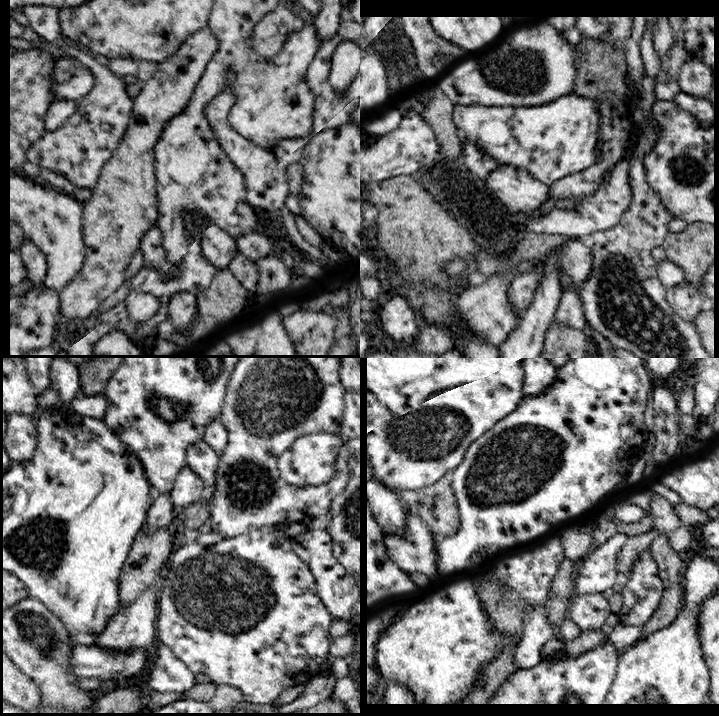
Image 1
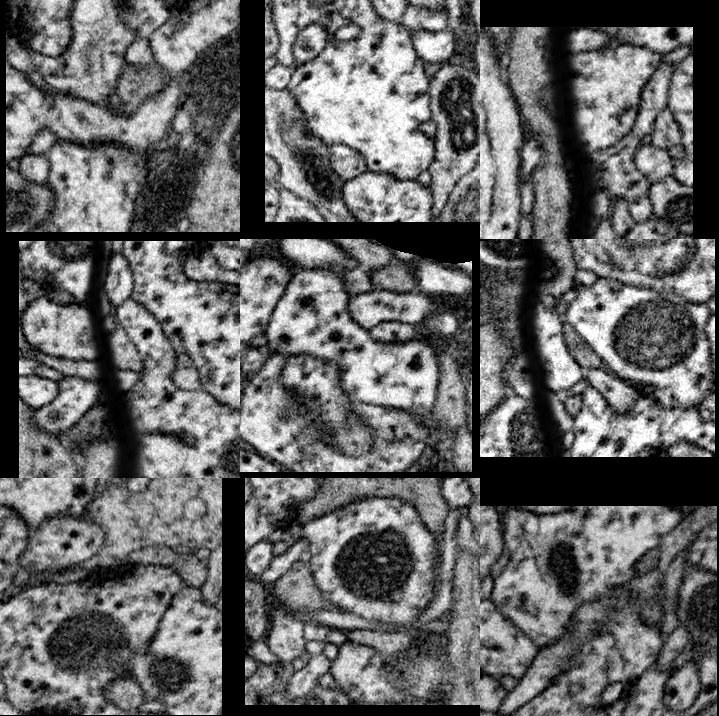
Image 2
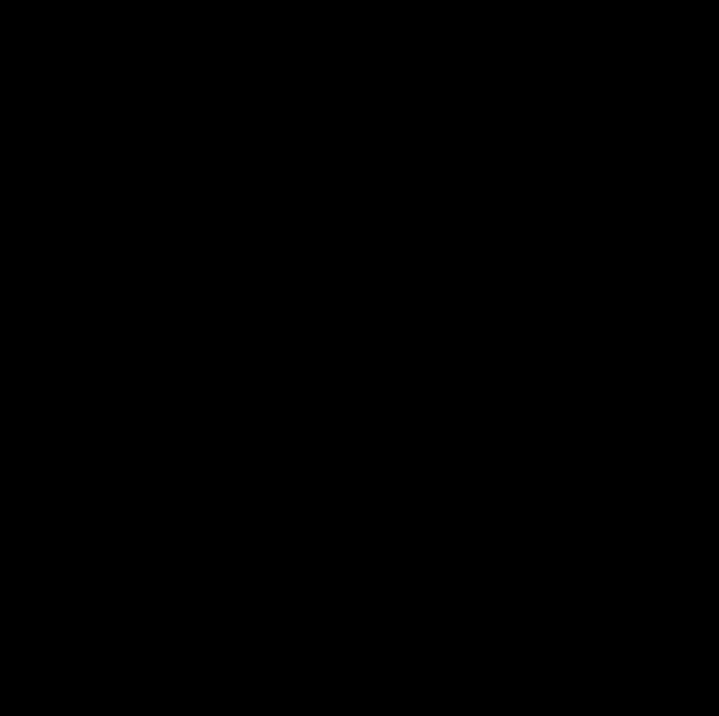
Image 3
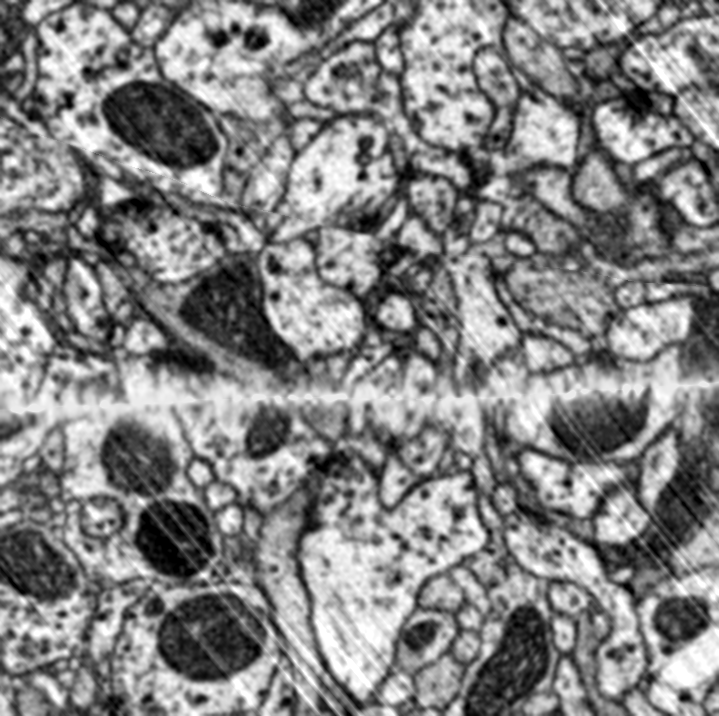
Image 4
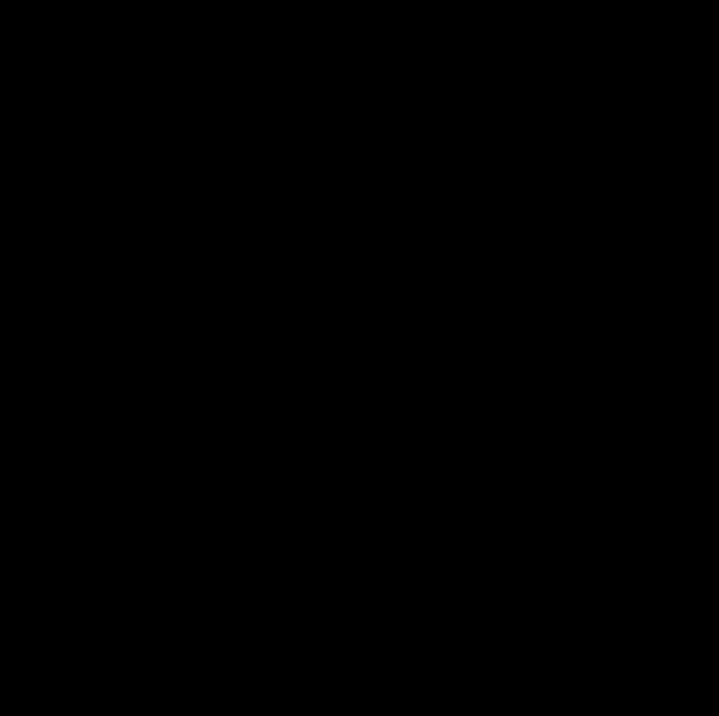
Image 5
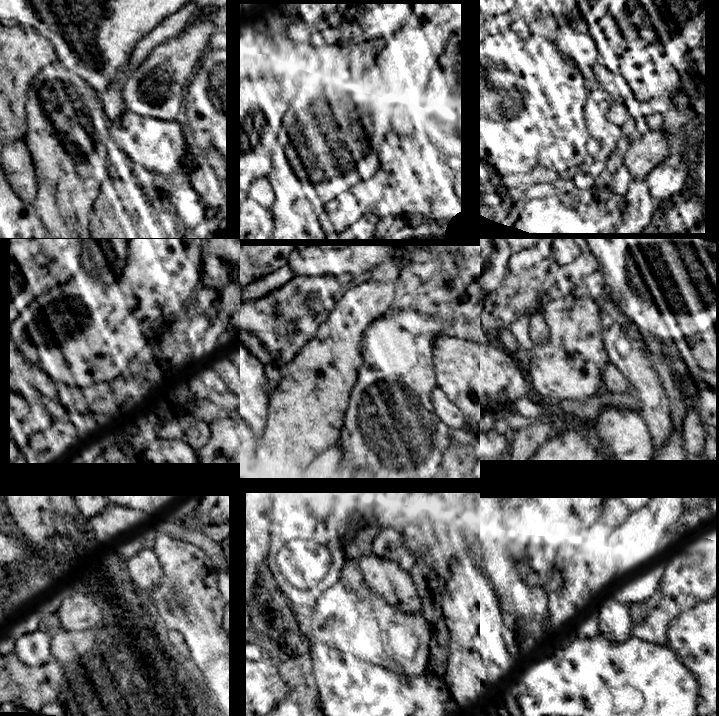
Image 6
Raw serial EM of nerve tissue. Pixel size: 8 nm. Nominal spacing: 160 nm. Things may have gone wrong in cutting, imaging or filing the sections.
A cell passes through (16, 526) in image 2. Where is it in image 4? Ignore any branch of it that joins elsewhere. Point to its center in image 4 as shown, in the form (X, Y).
(551, 553)

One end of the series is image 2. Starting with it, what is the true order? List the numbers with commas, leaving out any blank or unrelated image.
2, 4, 1, 6

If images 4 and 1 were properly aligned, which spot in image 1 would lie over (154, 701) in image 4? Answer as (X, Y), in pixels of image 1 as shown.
(292, 652)

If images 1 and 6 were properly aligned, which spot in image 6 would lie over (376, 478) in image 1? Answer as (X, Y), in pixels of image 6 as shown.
(629, 311)

